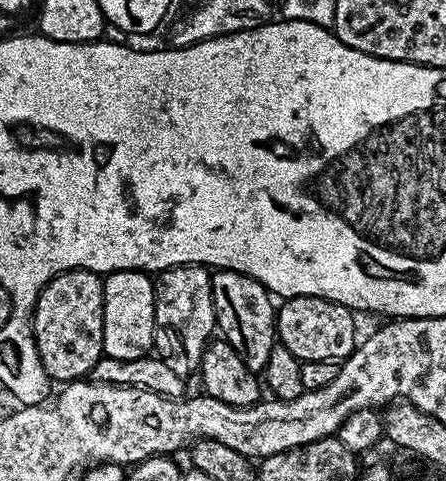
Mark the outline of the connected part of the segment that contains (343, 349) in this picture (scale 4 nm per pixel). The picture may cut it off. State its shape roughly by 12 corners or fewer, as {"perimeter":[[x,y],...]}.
{"perimeter":[[319,296],[277,305],[276,340],[297,360],[341,362],[355,313]]}

